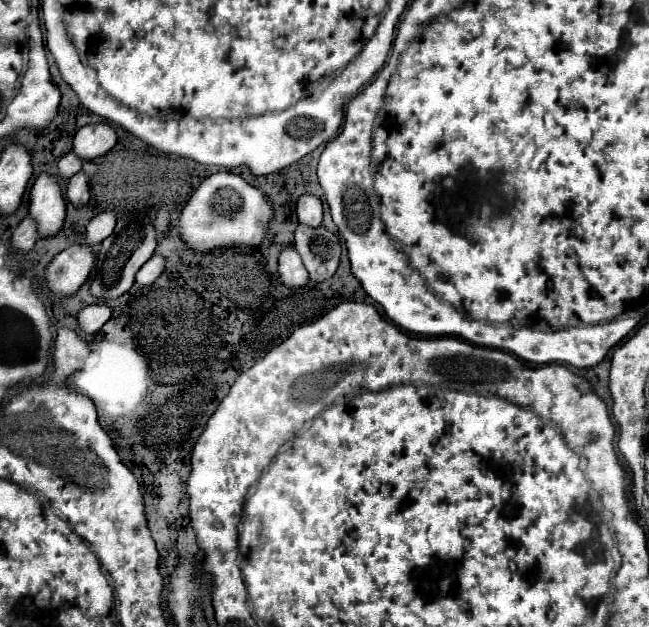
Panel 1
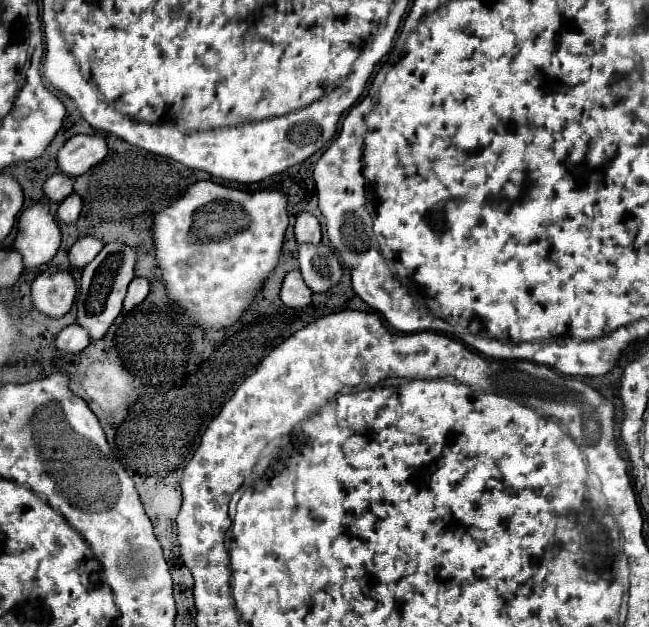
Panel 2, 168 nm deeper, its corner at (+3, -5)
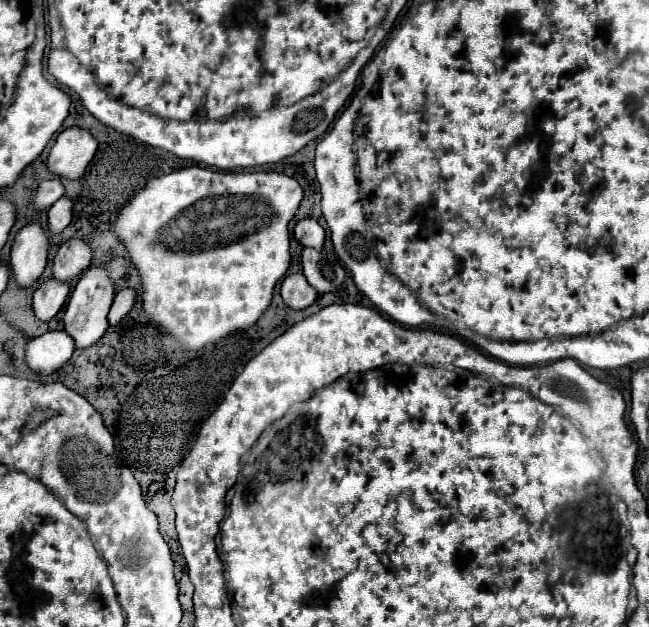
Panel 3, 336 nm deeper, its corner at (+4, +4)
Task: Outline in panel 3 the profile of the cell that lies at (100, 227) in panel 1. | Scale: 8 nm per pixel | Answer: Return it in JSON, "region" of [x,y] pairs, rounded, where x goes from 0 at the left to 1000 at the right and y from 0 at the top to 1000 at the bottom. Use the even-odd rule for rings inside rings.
{"region":[[[128,381],[100,384],[82,413],[82,442],[91,448],[112,445],[140,423],[140,410],[143,397],[134,384]]]}

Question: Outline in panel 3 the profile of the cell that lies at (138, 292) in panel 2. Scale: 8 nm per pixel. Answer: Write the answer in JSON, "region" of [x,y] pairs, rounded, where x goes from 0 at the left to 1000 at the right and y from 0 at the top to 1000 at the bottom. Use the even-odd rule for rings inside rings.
{"region":[[[186,461],[180,470],[177,470],[177,480],[171,486],[171,496],[168,496],[168,518],[180,518],[199,496],[202,490],[208,486],[208,477],[211,477],[211,464],[208,461]]]}

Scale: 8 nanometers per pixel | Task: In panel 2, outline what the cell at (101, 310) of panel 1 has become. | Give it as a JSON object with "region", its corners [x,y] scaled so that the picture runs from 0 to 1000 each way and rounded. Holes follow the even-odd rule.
{"region":[[[111,517],[105,523],[99,523],[86,542],[83,542],[83,552],[96,561],[108,561],[108,565],[120,565],[126,561],[133,552],[139,549],[139,539],[136,539],[136,530],[120,520],[120,517]]]}

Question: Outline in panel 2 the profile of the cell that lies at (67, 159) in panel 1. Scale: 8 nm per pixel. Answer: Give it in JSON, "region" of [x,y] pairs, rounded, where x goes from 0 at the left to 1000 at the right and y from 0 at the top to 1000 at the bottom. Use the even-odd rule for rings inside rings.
{"region":[[[83,278],[71,287],[68,293],[68,309],[80,319],[80,322],[96,322],[99,316],[105,316],[111,309],[111,284],[105,284],[102,278]]]}

